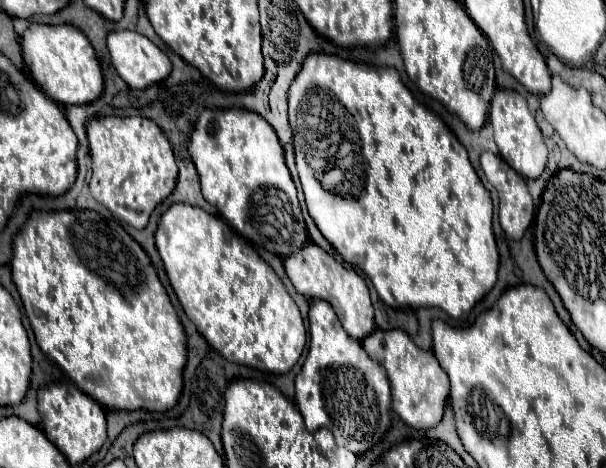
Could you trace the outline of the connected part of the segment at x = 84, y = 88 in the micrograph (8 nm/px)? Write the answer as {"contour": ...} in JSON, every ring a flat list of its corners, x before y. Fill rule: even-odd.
{"contour":[[32,23,20,37,24,63,36,81,36,85,56,103,62,105,84,105,94,101,104,87,102,69,96,61,94,47,72,25,38,25]]}

